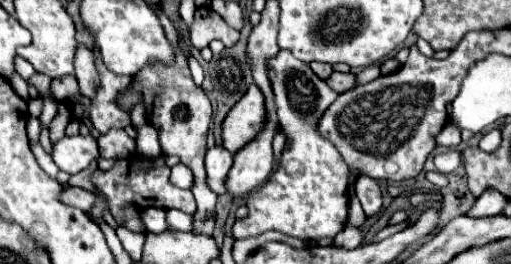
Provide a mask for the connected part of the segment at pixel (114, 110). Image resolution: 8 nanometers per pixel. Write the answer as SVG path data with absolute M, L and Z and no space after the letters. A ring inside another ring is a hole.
M93 49L93 53L95 53L95 63L101 75L101 87L91 103L91 123L95 129L99 129L99 133L107 133L109 129L123 129L131 123L129 113L119 109L115 105L115 99L123 89L127 89L127 85L131 83L131 77L119 77L107 71L105 65L101 63L97 49Z

